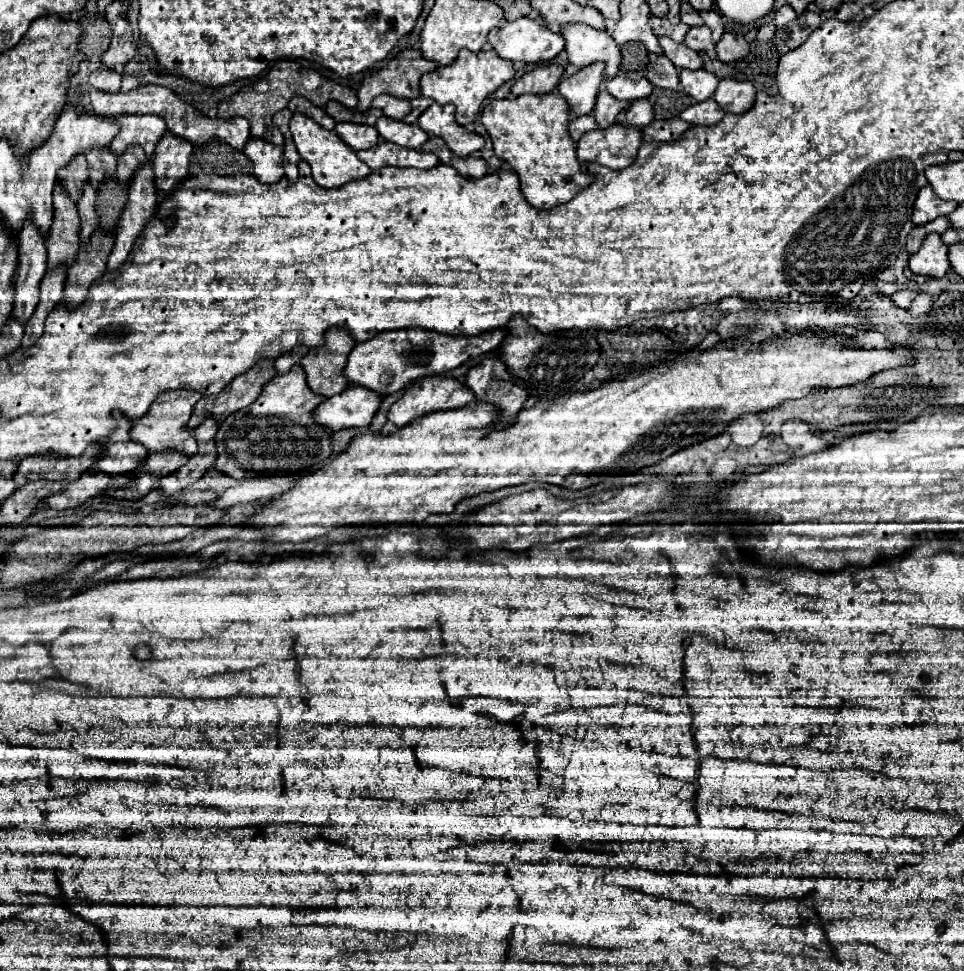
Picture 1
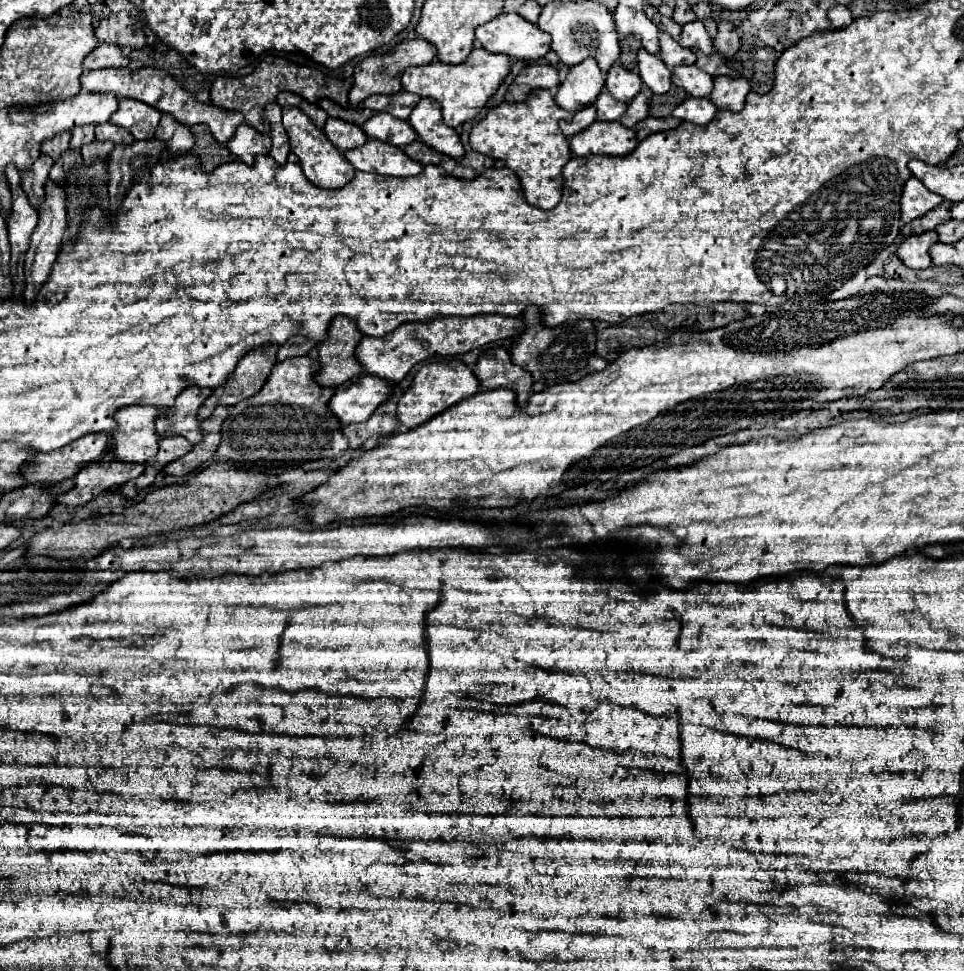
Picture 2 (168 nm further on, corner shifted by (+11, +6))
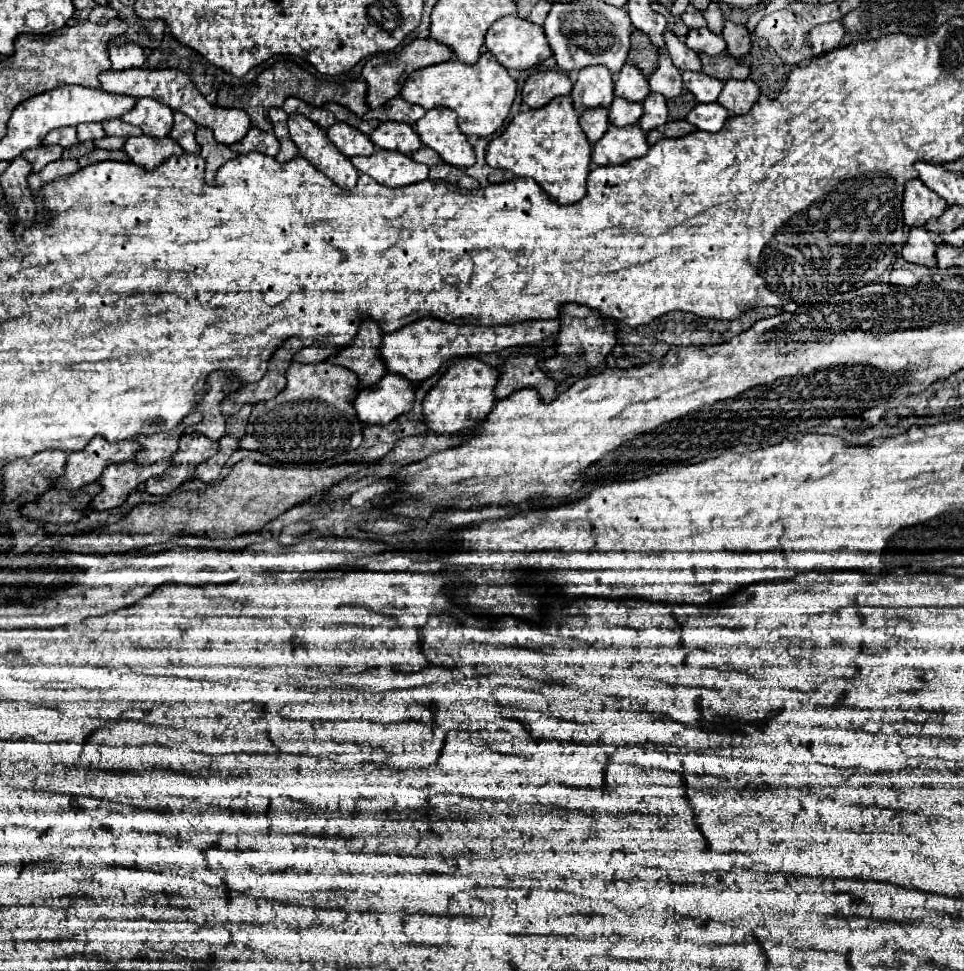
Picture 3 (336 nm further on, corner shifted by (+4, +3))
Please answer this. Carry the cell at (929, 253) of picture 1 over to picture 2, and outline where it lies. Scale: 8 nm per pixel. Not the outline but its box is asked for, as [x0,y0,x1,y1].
[897,232,939,270]

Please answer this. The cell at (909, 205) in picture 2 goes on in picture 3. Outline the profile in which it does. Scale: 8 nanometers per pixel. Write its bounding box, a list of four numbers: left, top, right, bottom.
[902,179,946,227]

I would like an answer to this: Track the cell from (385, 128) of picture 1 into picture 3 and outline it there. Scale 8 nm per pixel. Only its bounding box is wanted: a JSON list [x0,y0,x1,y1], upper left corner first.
[370,121,422,153]

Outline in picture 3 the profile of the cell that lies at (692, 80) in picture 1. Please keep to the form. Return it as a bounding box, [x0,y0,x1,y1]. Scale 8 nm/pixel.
[682,71,724,103]

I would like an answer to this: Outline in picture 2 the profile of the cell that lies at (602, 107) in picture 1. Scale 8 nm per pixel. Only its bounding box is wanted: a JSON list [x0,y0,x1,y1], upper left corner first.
[595,92,627,120]

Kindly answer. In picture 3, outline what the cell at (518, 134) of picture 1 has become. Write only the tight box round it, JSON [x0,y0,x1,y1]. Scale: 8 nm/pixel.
[486,97,592,203]

